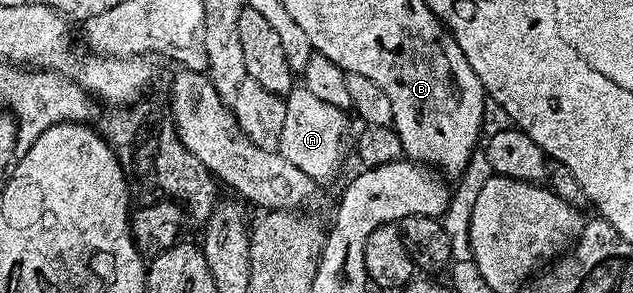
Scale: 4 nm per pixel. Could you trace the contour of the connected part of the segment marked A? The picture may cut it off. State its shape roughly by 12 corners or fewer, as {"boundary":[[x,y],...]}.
{"boundary":[[301,84],[285,99],[278,150],[312,179],[332,177],[347,115]]}

